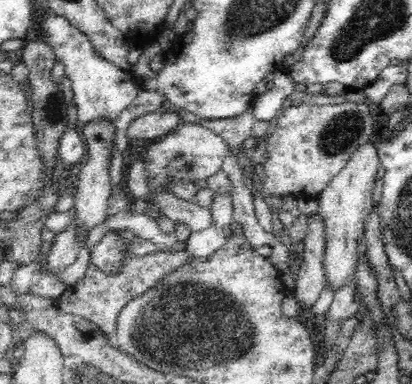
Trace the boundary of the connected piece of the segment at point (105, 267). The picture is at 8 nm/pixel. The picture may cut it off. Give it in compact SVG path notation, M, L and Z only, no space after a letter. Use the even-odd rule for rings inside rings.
M108 229L92 247L90 247L89 261L91 266L104 275L118 275L126 265L128 257L144 257L156 255L163 251L185 251L187 245L176 242L172 247L160 247L154 240L132 234L129 240L122 238L120 230Z

